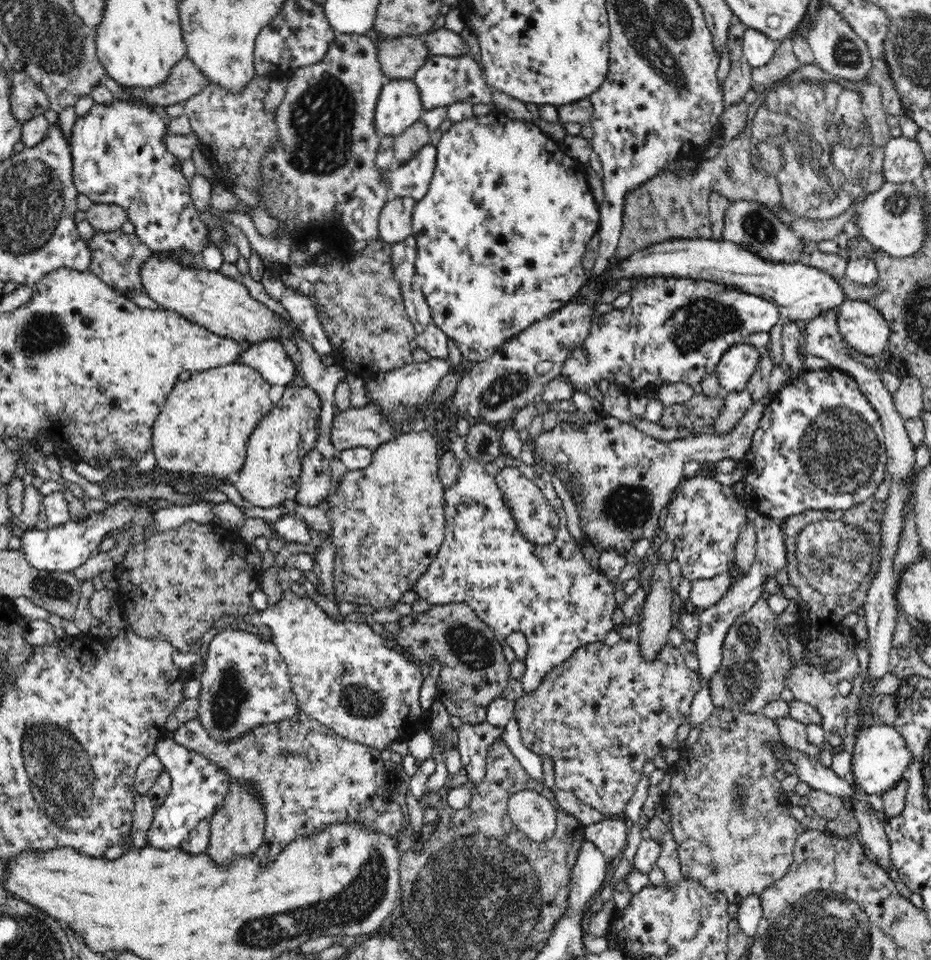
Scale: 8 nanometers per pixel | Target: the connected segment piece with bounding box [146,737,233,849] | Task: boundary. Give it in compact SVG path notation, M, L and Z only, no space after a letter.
M165 738L156 745L155 756L169 773L171 790L162 806L156 810L152 825L146 830L146 846L156 849L178 847L202 820L211 820L216 812L224 810L225 796L230 792L233 781L226 769L218 767L204 755L188 751L188 748Z

